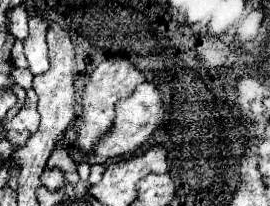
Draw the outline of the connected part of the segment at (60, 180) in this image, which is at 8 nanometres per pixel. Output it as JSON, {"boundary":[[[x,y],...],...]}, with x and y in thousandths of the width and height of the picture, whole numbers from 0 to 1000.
{"boundary":[[[215,811],[156,840],[156,898],[178,908],[178,917],[226,917],[244,893],[248,879],[233,854],[233,830]]]}

